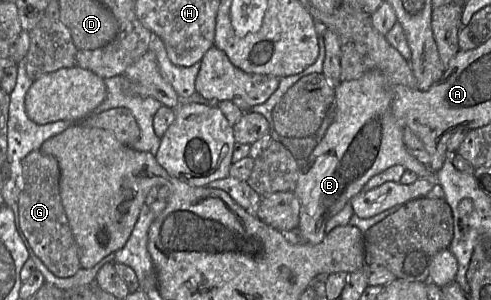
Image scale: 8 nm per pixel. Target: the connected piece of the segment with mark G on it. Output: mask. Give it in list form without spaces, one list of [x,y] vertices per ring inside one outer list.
[[[34,150],[28,153],[23,159],[22,159],[22,175],[23,175],[23,187],[19,195],[19,223],[20,228],[22,229],[24,235],[26,236],[31,248],[33,249],[34,253],[41,259],[41,261],[44,263],[44,265],[57,277],[60,278],[67,278],[71,277],[74,274],[77,273],[77,271],[81,268],[80,265],[80,259],[79,259],[79,248],[78,245],[74,239],[68,218],[66,216],[64,207],[62,205],[61,197],[60,197],[60,190],[59,190],[59,181],[60,181],[60,166],[58,160],[48,154],[43,154],[41,150]]]

